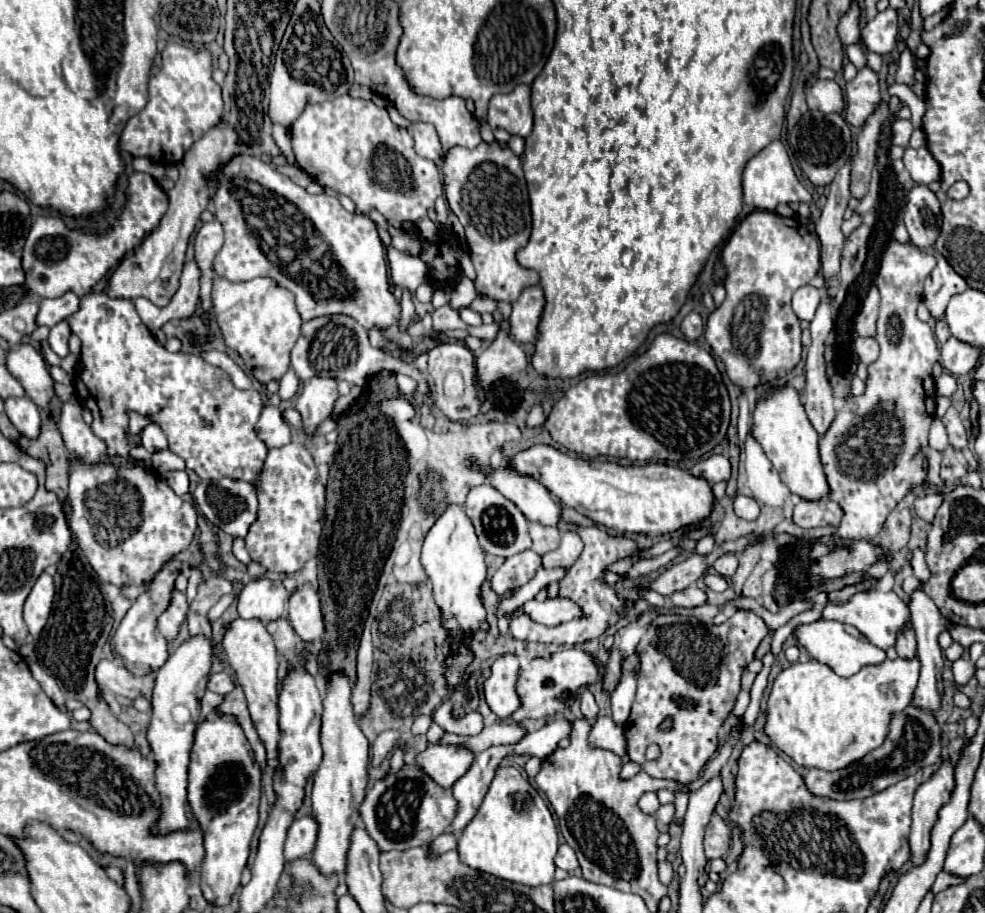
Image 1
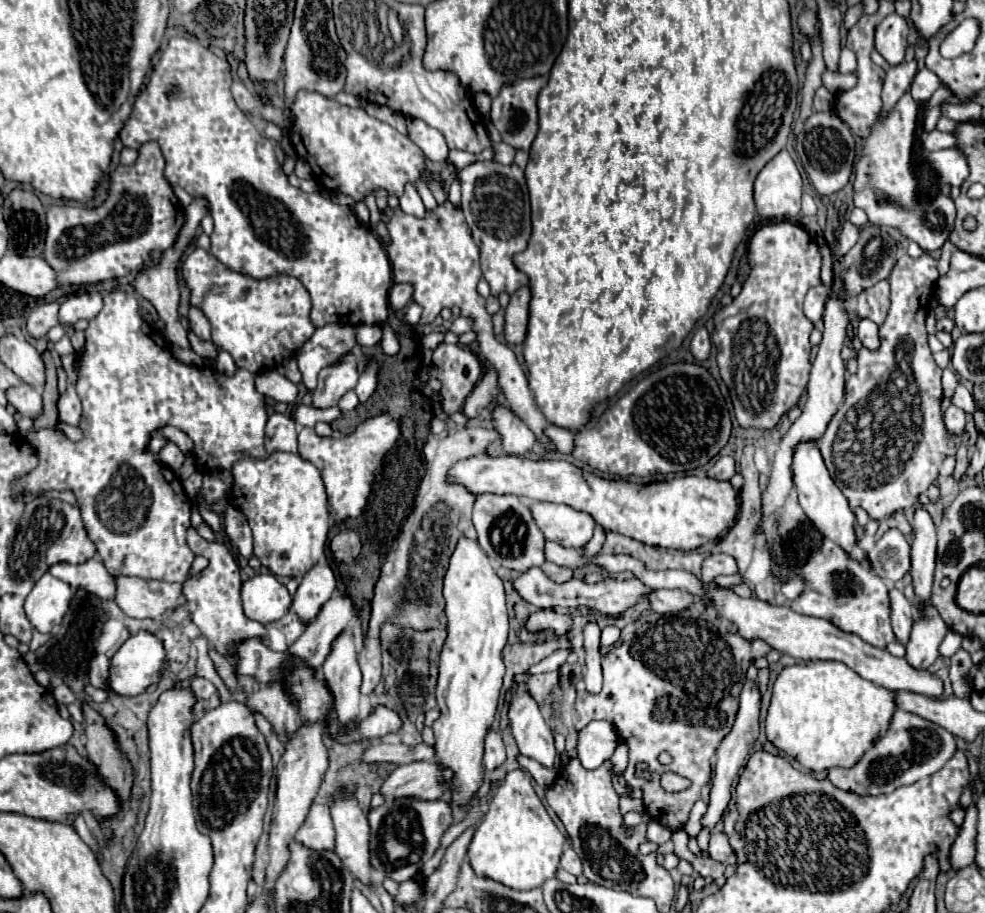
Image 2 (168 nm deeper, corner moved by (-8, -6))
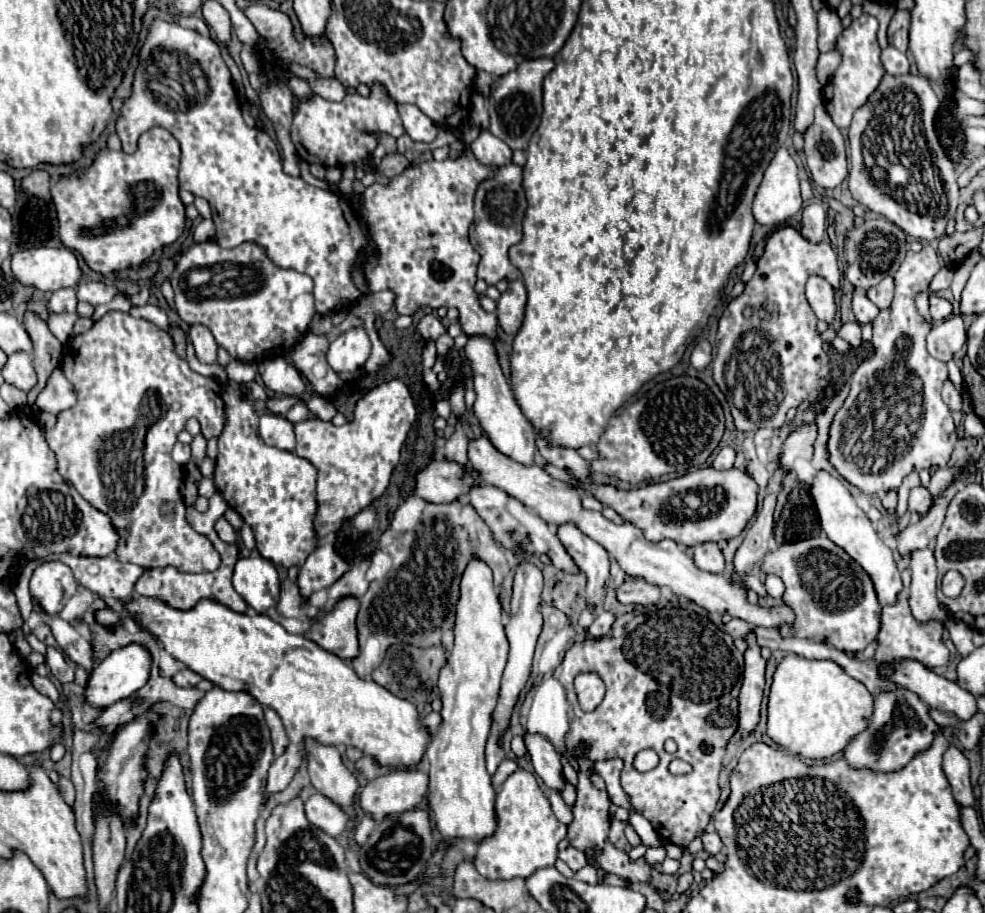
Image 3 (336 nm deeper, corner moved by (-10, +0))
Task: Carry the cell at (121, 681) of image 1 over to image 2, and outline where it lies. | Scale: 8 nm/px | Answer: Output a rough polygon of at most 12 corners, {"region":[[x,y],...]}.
{"region":[[97,654],[91,660],[89,682],[109,690],[109,658]]}

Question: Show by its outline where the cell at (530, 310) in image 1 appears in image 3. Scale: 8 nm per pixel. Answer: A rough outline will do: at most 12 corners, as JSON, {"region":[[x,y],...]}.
{"region":[[511,280],[497,300],[497,320],[517,334],[527,302],[523,280]]}

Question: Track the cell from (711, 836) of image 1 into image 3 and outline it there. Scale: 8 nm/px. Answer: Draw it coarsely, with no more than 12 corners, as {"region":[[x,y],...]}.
{"region":[[717,832],[703,834],[703,848],[711,856],[723,848]]}

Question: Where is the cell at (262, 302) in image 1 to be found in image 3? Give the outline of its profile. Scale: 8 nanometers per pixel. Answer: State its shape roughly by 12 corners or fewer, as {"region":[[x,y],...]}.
{"region":[[255,242],[189,248],[175,310],[231,358],[285,356],[313,280]]}

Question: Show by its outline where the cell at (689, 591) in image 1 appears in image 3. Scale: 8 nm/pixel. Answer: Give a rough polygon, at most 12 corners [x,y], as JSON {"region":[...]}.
{"region":[[645,580],[617,588],[621,604],[657,604],[661,590]]}

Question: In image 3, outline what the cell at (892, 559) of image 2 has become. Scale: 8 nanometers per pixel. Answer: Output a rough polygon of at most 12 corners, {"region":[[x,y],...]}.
{"region":[[961,484],[947,488],[929,514],[897,536],[897,552],[931,544],[943,524],[947,502]]}

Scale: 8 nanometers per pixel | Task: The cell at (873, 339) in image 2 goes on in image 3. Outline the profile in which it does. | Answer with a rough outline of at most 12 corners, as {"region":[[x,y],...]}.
{"region":[[853,292],[851,306],[859,324],[871,324],[879,308]]}

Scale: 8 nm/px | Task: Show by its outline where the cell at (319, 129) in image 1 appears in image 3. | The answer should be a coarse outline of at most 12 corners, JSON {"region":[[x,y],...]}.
{"region":[[313,96],[293,116],[301,160],[361,166],[377,132],[403,136],[397,104]]}

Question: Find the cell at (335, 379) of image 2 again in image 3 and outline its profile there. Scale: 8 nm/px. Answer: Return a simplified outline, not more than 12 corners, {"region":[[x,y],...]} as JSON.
{"region":[[363,326],[337,336],[327,352],[335,372],[359,370],[371,354]]}

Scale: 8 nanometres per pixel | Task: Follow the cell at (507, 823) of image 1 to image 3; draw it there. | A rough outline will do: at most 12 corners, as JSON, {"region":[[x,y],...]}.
{"region":[[531,772],[503,782],[497,832],[475,868],[529,878],[555,864],[567,826]]}

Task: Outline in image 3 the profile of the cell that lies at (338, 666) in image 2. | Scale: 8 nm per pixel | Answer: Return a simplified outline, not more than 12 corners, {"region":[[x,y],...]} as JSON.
{"region":[[341,598],[305,636],[327,652],[357,656],[359,600]]}

